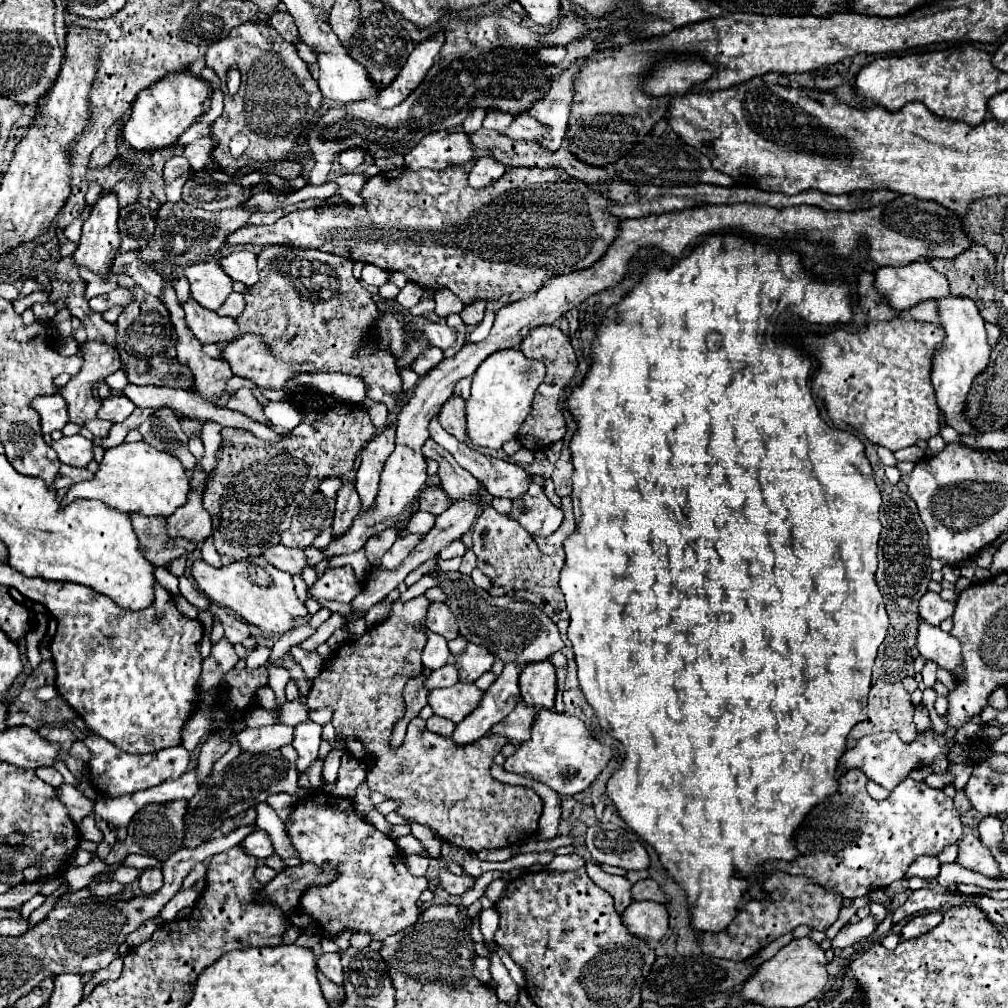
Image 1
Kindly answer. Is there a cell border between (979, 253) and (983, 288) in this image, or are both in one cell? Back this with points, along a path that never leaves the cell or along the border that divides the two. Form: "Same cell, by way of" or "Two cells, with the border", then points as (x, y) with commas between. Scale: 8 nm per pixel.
Same cell, by way of (984, 262)

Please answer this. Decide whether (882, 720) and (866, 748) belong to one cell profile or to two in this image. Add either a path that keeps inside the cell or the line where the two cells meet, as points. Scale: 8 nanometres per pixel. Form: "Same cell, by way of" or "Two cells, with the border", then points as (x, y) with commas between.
Two cells, with the border (847, 749), (852, 749), (856, 746), (864, 736), (883, 731), (897, 732), (901, 741), (905, 742), (905, 745), (914, 742), (917, 734)

